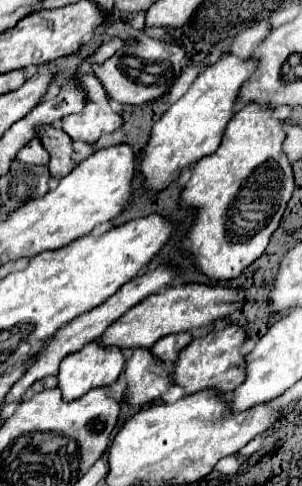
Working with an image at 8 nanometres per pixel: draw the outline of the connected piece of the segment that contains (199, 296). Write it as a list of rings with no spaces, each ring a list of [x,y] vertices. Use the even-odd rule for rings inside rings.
[[[189,283],[189,285],[169,287],[169,289],[163,289],[161,293],[145,297],[145,301],[139,301],[133,309],[129,309],[129,313],[125,313],[125,317],[119,317],[117,323],[105,329],[105,333],[101,333],[97,343],[101,347],[119,347],[119,349],[147,347],[149,349],[153,343],[157,343],[165,335],[215,323],[217,319],[239,309],[241,297],[243,297],[243,291],[227,289],[219,285],[211,287],[211,285]]]

